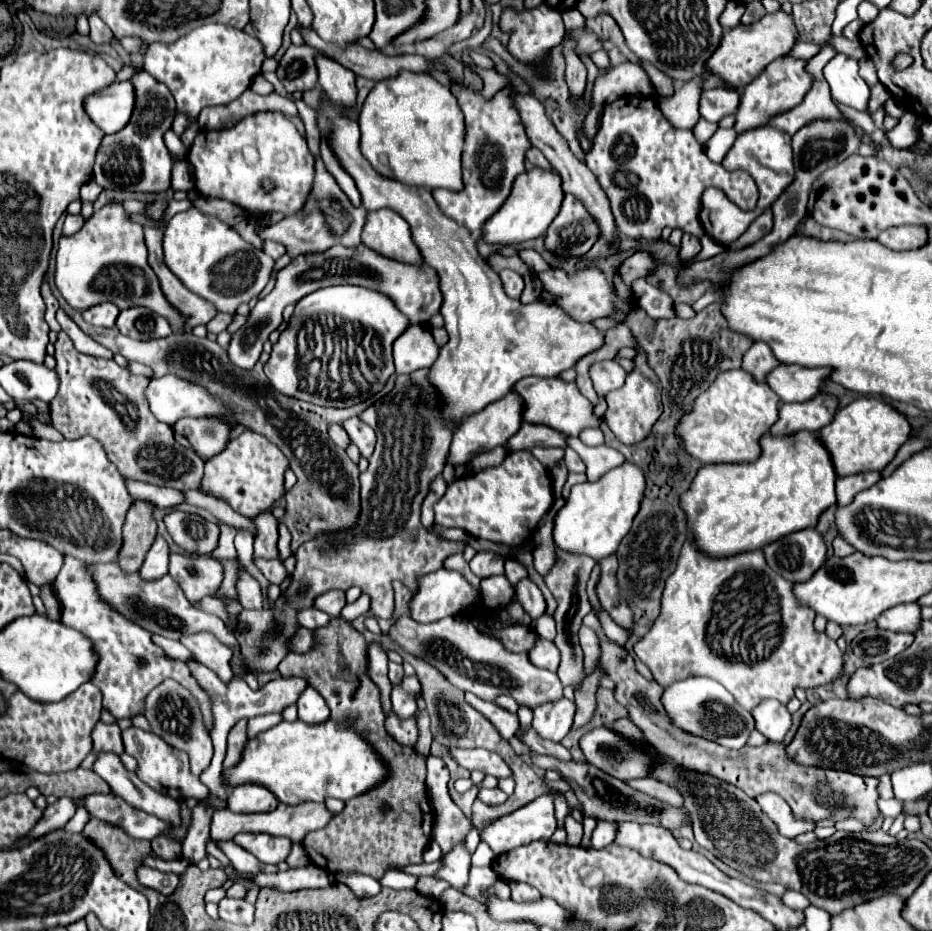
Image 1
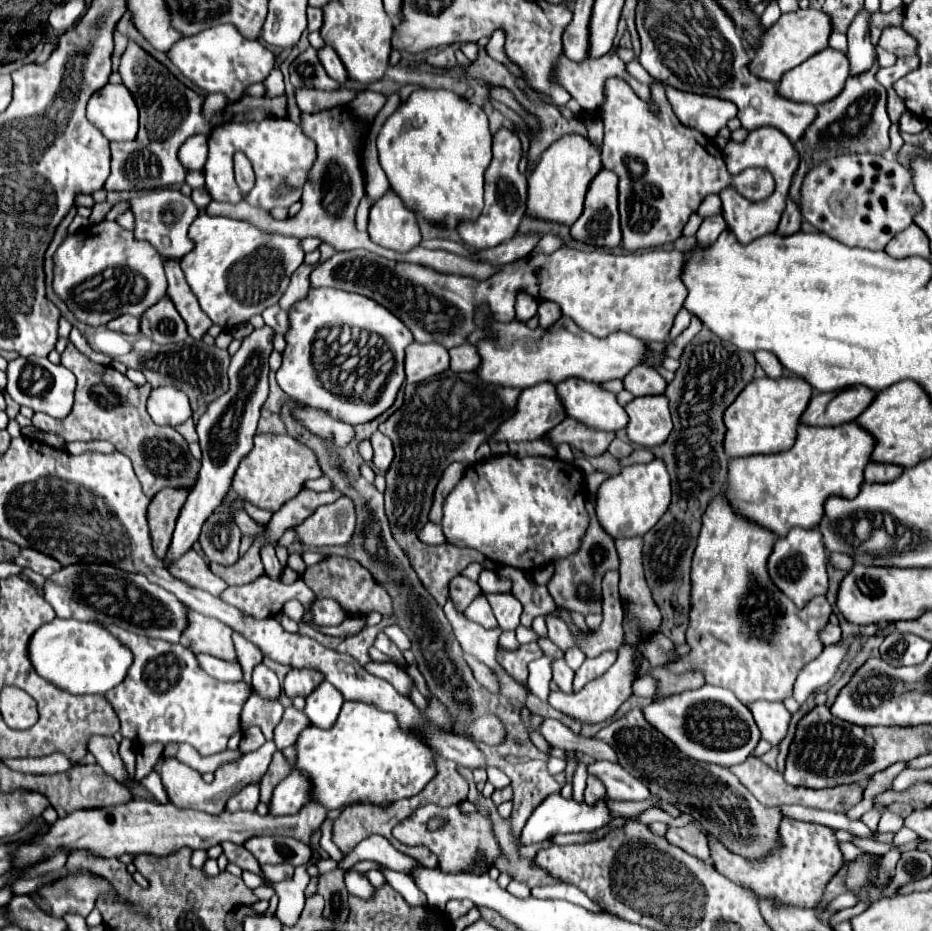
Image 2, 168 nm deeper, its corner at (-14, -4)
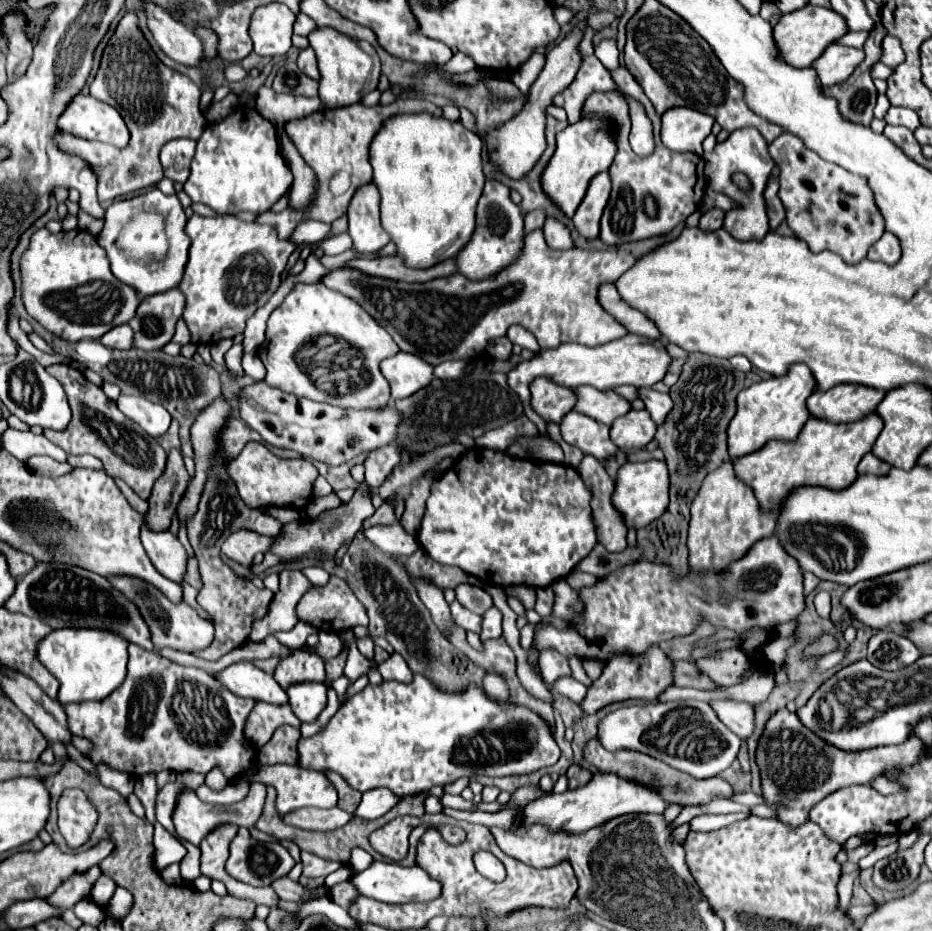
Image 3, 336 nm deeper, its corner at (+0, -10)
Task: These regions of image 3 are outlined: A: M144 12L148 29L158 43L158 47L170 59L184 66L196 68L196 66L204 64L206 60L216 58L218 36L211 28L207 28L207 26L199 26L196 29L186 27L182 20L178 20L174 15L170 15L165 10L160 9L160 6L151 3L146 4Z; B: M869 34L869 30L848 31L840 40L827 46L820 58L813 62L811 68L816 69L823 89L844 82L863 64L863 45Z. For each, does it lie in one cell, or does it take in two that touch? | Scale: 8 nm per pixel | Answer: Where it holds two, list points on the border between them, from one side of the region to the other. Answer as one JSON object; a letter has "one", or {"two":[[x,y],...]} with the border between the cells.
{"A":{"two":[[193,29],[202,41],[206,59]]},"B":{"two":[[835,43],[849,45],[862,48]]}}

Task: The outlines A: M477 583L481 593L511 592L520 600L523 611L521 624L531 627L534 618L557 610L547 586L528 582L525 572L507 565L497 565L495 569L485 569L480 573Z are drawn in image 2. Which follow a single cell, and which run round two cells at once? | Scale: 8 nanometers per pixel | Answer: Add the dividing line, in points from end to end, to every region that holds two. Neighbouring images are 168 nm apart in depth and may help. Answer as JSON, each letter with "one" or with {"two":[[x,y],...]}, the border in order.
{"A":{"two":[[496,568],[501,575],[511,581],[511,591]]}}

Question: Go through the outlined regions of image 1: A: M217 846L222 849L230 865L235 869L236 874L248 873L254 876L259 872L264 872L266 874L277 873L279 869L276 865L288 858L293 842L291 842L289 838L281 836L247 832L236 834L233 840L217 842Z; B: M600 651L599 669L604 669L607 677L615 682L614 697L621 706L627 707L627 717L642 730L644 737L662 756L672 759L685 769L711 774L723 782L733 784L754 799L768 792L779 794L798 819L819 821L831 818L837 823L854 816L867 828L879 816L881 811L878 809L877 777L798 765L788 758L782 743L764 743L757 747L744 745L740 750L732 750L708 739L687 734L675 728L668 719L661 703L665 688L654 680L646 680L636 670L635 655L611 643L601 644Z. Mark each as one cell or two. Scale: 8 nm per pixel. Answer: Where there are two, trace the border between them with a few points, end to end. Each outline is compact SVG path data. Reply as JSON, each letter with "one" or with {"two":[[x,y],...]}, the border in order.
{"A":{"two":[[232,841],[249,851],[257,859],[275,865]]},"B":"one"}

